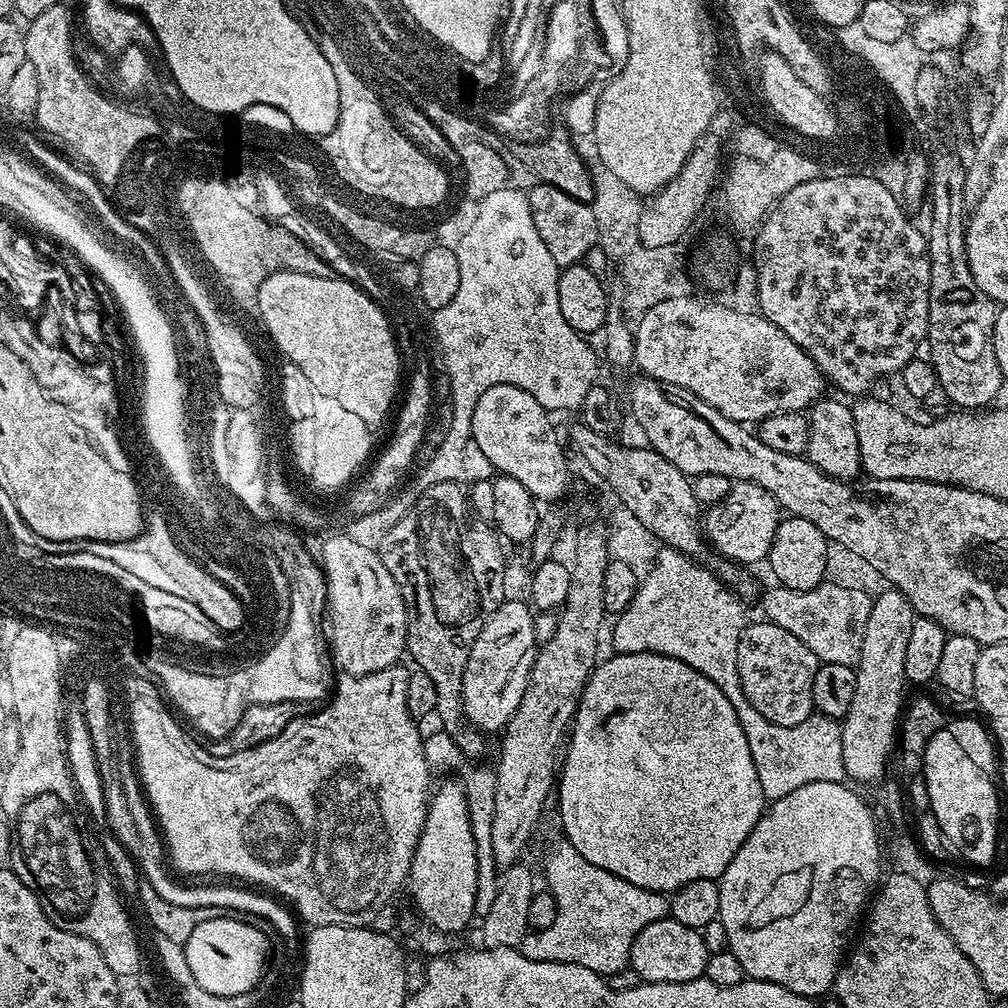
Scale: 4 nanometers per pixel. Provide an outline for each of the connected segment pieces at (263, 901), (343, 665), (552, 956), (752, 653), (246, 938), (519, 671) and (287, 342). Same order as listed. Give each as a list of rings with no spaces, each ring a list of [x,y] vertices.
[[[134,816],[134,822],[138,822],[138,827],[140,828],[140,846],[142,846],[140,848],[140,854],[142,854],[142,860],[144,860],[144,862],[140,863],[144,864],[144,866],[139,871],[143,877],[147,878],[145,880],[147,885],[157,891],[166,902],[171,902],[174,906],[187,907],[222,906],[226,909],[245,910],[247,913],[258,914],[259,917],[266,918],[268,922],[273,923],[274,928],[282,936],[287,949],[294,949],[298,934],[298,928],[296,926],[298,922],[295,915],[281,901],[273,897],[270,897],[270,899],[266,897],[269,895],[248,888],[242,890],[234,886],[186,886],[176,882],[166,872],[166,870],[168,871],[166,865],[166,848],[155,821],[152,820],[148,824],[144,824],[144,820],[136,820],[136,816]]]
[[[340,534],[325,539],[318,549],[318,560],[326,585],[326,617],[332,623],[332,656],[339,671],[361,676],[397,663],[400,655],[405,655],[408,643],[408,605],[379,555]]]
[[[567,842],[560,845],[548,856],[548,865],[544,868],[544,876],[548,879],[547,891],[557,902],[557,918],[548,930],[541,932],[529,931],[526,938],[522,938],[520,952],[534,962],[566,962],[586,966],[586,970],[594,970],[599,976],[613,976],[618,970],[629,967],[630,946],[634,946],[634,938],[650,926],[650,922],[665,919],[670,912],[670,900],[665,893],[654,890],[642,890],[606,870],[602,866],[594,866],[574,850],[574,846]]]
[[[767,620],[747,623],[738,642],[737,667],[743,693],[758,714],[778,726],[798,726],[814,714],[812,681],[819,665],[814,652],[804,642],[799,641],[792,631],[784,630]]]
[[[230,918],[202,922],[183,946],[190,974],[194,974],[194,982],[198,982],[202,990],[210,990],[210,994],[233,996],[250,992],[261,983],[269,963],[270,942],[267,938],[254,926],[246,922],[234,922]]]
[[[512,598],[505,599],[484,623],[471,647],[463,674],[463,710],[465,719],[482,730],[501,731],[518,708],[522,694],[526,694],[538,639],[536,624],[532,621],[533,609],[524,604]]]
[[[272,272],[264,279],[262,286],[257,290],[254,307],[260,311],[260,316],[264,319],[265,330],[272,335],[273,342],[280,347],[281,357],[285,361],[293,363],[294,366],[298,366],[299,370],[302,370],[307,378],[310,378],[310,382],[317,386],[319,390],[322,390],[322,393],[337,401],[343,409],[360,412],[360,416],[364,416],[364,419],[371,421],[378,420],[381,422],[387,421],[388,411],[391,408],[393,411],[394,408],[394,402],[392,406],[392,399],[395,398],[396,400],[398,396],[398,390],[396,394],[396,383],[400,380],[400,360],[402,360],[402,356],[398,351],[397,337],[394,335],[393,327],[389,324],[388,316],[363,289],[357,287],[352,281],[343,278],[314,278],[310,274]]]

